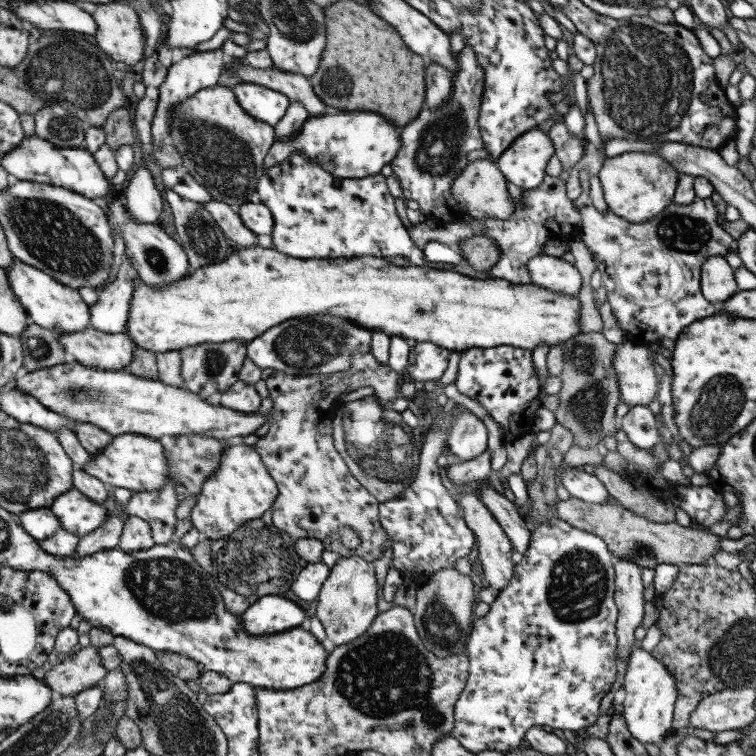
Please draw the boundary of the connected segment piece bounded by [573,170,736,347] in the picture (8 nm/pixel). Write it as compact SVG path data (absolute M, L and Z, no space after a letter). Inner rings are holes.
M585 170L579 171L581 194L573 199L573 206L581 218L581 240L596 262L600 272L600 284L605 287L606 300L617 326L623 332L623 340L648 347L659 338L674 341L681 330L701 317L718 312L717 305L707 302L700 290L700 268L705 259L713 256L725 257L727 251L736 252L736 241L725 233L715 221L717 210L711 199L696 199L686 205L675 203L665 206L660 213L640 223L630 223L610 211L601 214L592 205L589 194L590 178Z

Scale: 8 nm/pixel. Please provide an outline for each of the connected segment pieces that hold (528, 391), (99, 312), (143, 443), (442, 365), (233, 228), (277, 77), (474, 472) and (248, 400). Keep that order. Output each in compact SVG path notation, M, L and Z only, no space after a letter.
M509 345L468 348L460 351L453 385L459 394L475 400L499 426L500 436L509 443L521 434L531 433L533 414L542 407L540 384L533 371L531 351Z
M123 259L115 280L103 287L96 302L89 306L89 326L106 333L125 333L135 278L138 278L135 268L128 259Z
M119 434L113 436L112 442L101 448L99 454L91 454L91 460L83 464L85 473L99 479L103 484L112 484L119 488L127 488L132 492L149 492L160 490L168 480L167 457L159 439L141 434Z
M417 342L415 344L415 360L406 365L403 377L415 383L437 380L448 365L450 350L435 346L430 342Z
M216 200L198 202L209 212L215 224L236 248L257 246L255 234L243 226L239 214L233 212L228 204Z
M233 63L231 72L241 83L258 84L285 95L291 102L298 102L308 113L308 117L323 116L331 111L323 105L313 92L310 80L275 68L255 68L247 63Z
M486 449L483 454L473 460L458 461L455 465L447 464L447 478L455 488L465 488L469 484L475 484L477 480L484 480L489 474L490 455Z
M237 381L209 401L235 412L255 413L261 407L262 399L255 393L253 385Z

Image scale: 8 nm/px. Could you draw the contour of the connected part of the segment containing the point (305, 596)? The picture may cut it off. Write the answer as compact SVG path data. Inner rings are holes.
M321 561L307 563L307 566L299 571L291 584L290 590L292 594L298 600L307 601L307 603L315 601L329 570L330 568Z

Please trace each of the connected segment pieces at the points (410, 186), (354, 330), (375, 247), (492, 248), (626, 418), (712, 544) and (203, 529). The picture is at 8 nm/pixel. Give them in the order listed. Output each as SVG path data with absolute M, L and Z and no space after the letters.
M467 44L458 52L458 56L457 71L452 75L451 95L445 99L442 106L431 108L423 106L419 116L409 126L402 128L398 136L400 146L389 164L393 171L392 176L399 181L403 199L415 200L419 206L418 210L435 220L440 226L448 225L449 222L459 223L465 216L465 210L451 197L452 183L465 169L465 166L468 166L467 154L484 148L478 128L481 93L483 92L483 68L475 60L475 54L471 46Z
M331 314L299 316L271 326L246 344L246 356L257 368L273 369L288 375L329 374L343 371L351 363L351 353L369 351L371 330Z
M294 153L285 161L264 168L257 182L255 193L259 203L270 210L273 219L271 250L300 260L399 256L408 259L410 265L424 266L422 252L410 240L407 228L395 215L394 198L386 188L386 178L378 173L366 178L335 179L310 163L302 153Z
M477 235L474 238L463 240L457 246L457 250L460 250L464 261L475 270L487 272L500 258L500 249L496 241L485 235Z
M647 405L628 407L627 413L619 420L619 426L627 440L637 448L649 450L659 440L654 415Z
M569 496L567 500L557 501L556 516L579 530L601 538L607 550L615 558L625 558L640 568L654 568L657 564L697 565L707 556L713 556L719 549L719 536L709 532L707 527L691 528L677 525L675 520L658 523L645 519L637 513L610 503L591 504Z
M235 441L222 448L217 470L203 480L196 501L190 510L191 526L195 527L203 538L211 541L225 539L231 532L235 532L237 528L244 526L247 520L261 518L261 514L265 510L270 510L276 496L277 487L275 481L269 476L257 451L253 450L252 446Z

